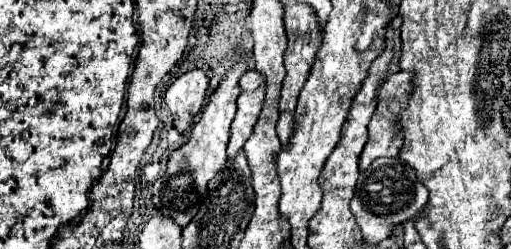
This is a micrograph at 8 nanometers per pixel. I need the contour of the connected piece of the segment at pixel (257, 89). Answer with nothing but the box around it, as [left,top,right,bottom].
[228,69,264,161]

